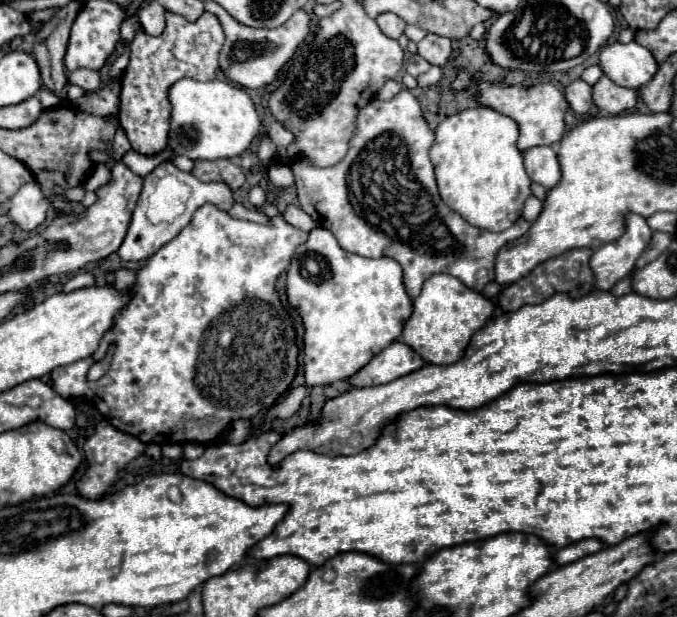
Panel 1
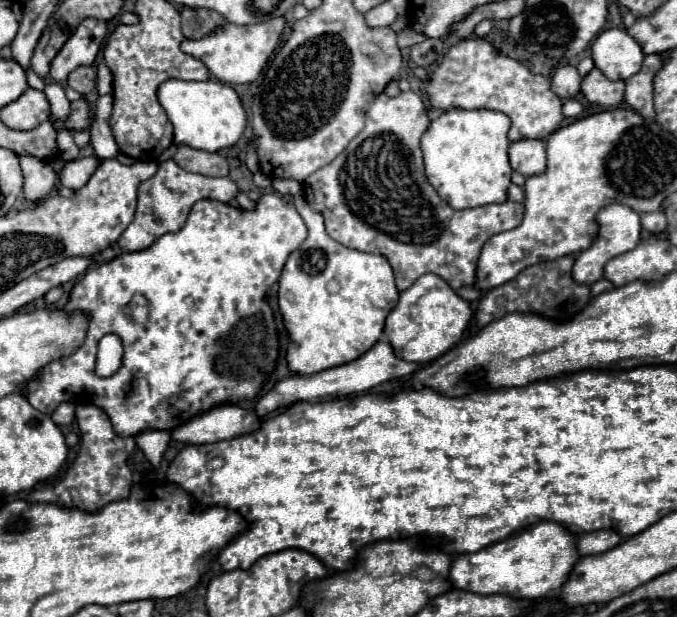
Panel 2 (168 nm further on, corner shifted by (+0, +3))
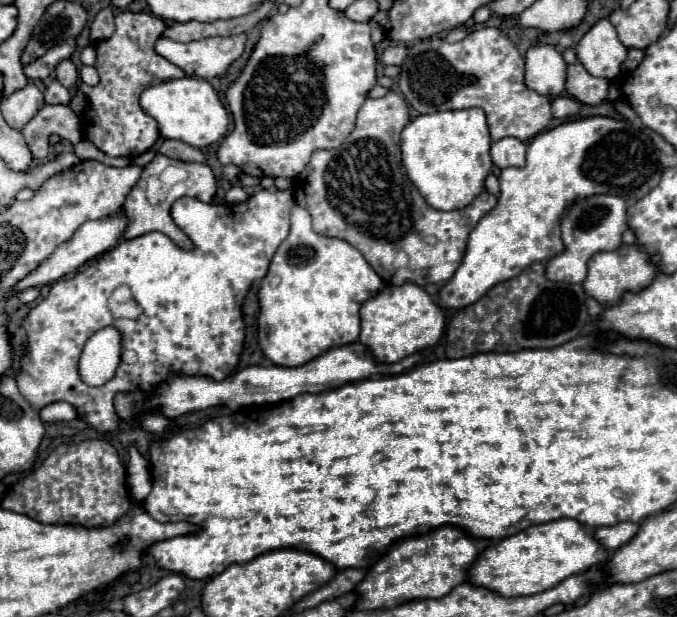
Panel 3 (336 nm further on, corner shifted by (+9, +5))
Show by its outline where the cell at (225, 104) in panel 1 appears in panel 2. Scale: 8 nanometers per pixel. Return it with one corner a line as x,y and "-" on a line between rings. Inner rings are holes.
169,79
159,85
157,97
161,107
165,109
169,121
173,123
173,143
189,145
193,149
203,151
219,151
225,147
233,147
247,127
247,113
243,103
233,87
221,81
181,81

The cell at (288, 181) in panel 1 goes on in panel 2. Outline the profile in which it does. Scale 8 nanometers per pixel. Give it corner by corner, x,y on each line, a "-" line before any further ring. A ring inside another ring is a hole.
277,177
271,181
271,187
277,193
283,193
293,199
297,213
303,217
309,229
309,235
301,243
301,247
289,255
279,279
279,309
283,313
283,321
291,337
287,349
289,369
297,375
313,375
319,373
321,369
331,369
355,361
357,357
361,357
361,353
367,353
379,341
385,329
385,317
391,313
391,309
399,299
393,269
383,255
371,255
371,253
347,249
341,243
333,241
325,231
321,213
313,213
309,209
299,181

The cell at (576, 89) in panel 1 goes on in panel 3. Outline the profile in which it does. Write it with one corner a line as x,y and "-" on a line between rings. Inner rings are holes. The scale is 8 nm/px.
532,45
526,51
524,83
540,95
558,97
564,93
566,63
554,45

